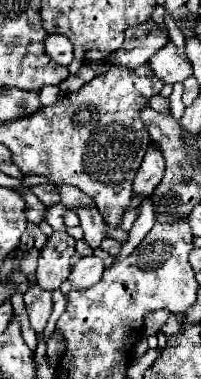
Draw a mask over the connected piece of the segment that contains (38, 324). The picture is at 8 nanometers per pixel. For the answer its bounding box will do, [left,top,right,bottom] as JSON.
[24,280,52,334]

